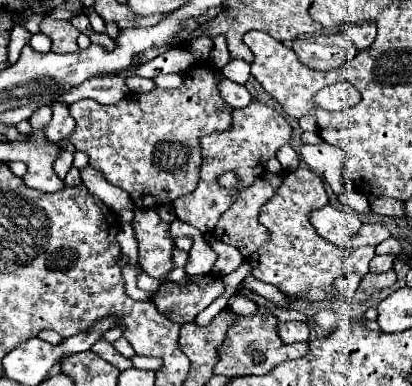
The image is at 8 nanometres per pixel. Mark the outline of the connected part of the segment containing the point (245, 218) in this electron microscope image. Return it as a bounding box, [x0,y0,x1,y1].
[213,173,281,257]

